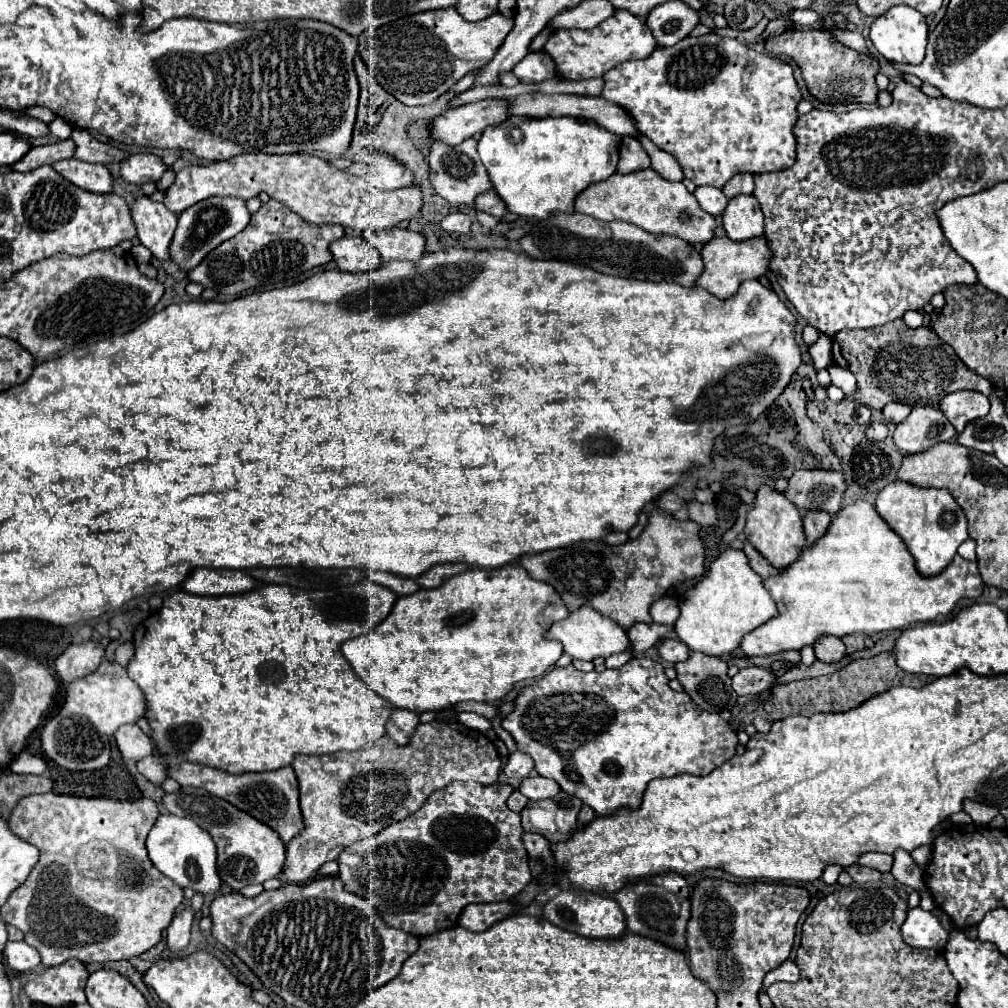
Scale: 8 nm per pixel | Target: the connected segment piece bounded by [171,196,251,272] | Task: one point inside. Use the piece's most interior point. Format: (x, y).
(201, 228)

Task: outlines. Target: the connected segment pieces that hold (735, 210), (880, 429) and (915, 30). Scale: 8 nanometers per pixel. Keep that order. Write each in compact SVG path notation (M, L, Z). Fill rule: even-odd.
M753 196L731 198L723 212L723 228L733 240L763 236L763 212Z
M869 424L869 428L865 430L865 436L869 436L869 440L883 440L887 436L887 426L885 424Z
M893 6L889 8L883 16L879 16L871 24L871 34L869 34L875 50L893 62L903 62L903 64L921 64L925 56L925 46L927 46L927 22L925 16L911 6Z

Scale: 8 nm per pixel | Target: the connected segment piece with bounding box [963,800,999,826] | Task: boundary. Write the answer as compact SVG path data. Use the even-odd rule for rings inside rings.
M965 800L965 804L963 804L963 810L973 818L973 822L975 824L989 824L995 816L997 816L997 808L993 808L993 806L985 806L985 804L979 804L979 802L975 802L975 800Z

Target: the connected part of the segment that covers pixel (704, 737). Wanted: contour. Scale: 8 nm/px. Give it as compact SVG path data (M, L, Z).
M631 658L625 666L621 666L619 670L605 670L605 672L581 672L575 666L563 666L563 668L553 668L547 676L543 676L539 682L527 686L521 690L521 694L515 698L515 710L511 714L507 714L501 720L501 726L515 738L517 746L521 752L527 752L533 762L535 762L535 770L541 776L553 778L561 790L569 792L571 796L577 796L583 804L589 804L597 816L609 816L613 814L617 808L621 806L629 806L635 808L641 802L641 796L647 788L647 784L653 778L663 778L663 776L679 776L679 774L695 774L695 776L703 776L707 772L711 772L713 768L721 766L723 762L727 762L729 758L735 756L735 746L739 744L737 740L737 732L733 732L733 728L729 726L729 722L725 722L721 718L721 714L717 712L707 712L697 708L697 704L693 704L693 700L685 694L685 692L675 692L669 686L669 678L665 676L665 668L651 660L651 658Z

